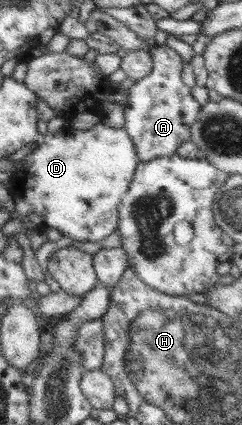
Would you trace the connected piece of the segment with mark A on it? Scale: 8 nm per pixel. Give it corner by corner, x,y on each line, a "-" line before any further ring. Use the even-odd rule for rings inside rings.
161,43
148,50
148,54
152,61
150,72
131,85
122,104
123,129
130,137
136,159
140,162
176,154
178,145
188,142
189,127
194,124
201,107
180,79
183,64
180,56

